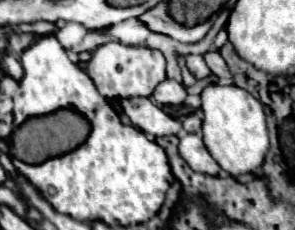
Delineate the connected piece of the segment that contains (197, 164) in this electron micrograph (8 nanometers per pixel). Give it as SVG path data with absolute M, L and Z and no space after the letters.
M182 131L178 137L180 137L178 153L194 171L206 173L206 175L218 175L220 173L220 165L212 159L212 155L204 147L202 137L198 133Z

